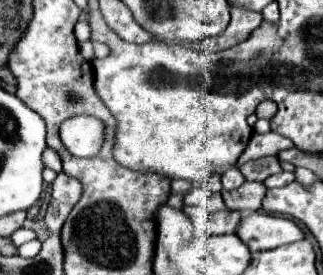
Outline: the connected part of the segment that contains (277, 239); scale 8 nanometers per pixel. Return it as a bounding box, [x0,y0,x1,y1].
[236,212,304,252]

